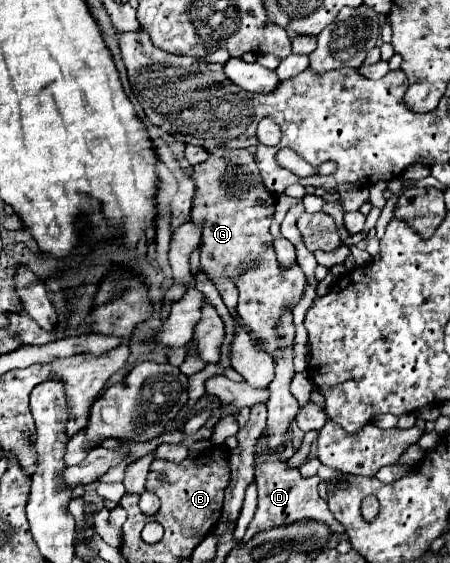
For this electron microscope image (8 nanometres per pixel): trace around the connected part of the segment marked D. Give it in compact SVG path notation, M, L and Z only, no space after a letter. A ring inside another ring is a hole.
M279 454L269 456L269 460L265 462L257 462L255 464L255 484L257 484L257 492L259 492L259 504L257 504L257 512L255 518L251 520L243 542L247 542L253 534L261 532L261 530L269 530L275 528L283 522L295 522L299 518L313 518L319 522L325 522L332 531L337 533L345 533L343 526L335 520L333 514L327 508L327 502L321 498L319 494L319 478L303 478L299 474L297 468L287 468L285 462L279 462Z

